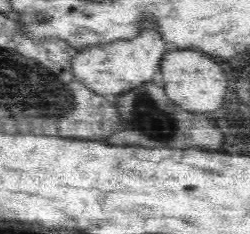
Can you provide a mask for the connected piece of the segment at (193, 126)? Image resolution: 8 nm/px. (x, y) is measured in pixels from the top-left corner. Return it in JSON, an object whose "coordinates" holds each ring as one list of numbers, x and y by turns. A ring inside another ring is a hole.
{"coordinates":[[153,80,134,84,134,88,111,94,114,107,115,130,104,141,108,144,134,145,146,148,170,147,179,149,205,146,205,149,220,150,223,134,215,119,208,120,202,112,192,112,176,104,166,94,165,88]]}

